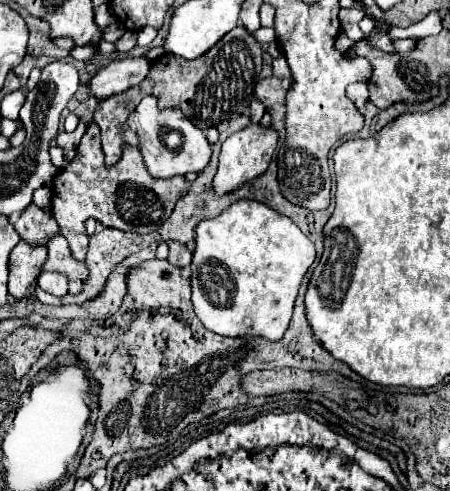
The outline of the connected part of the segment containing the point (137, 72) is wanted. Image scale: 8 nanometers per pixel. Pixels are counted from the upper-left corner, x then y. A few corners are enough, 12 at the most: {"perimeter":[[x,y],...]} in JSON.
{"perimeter":[[145,57],[111,61],[89,81],[89,93],[107,99],[139,85]]}

